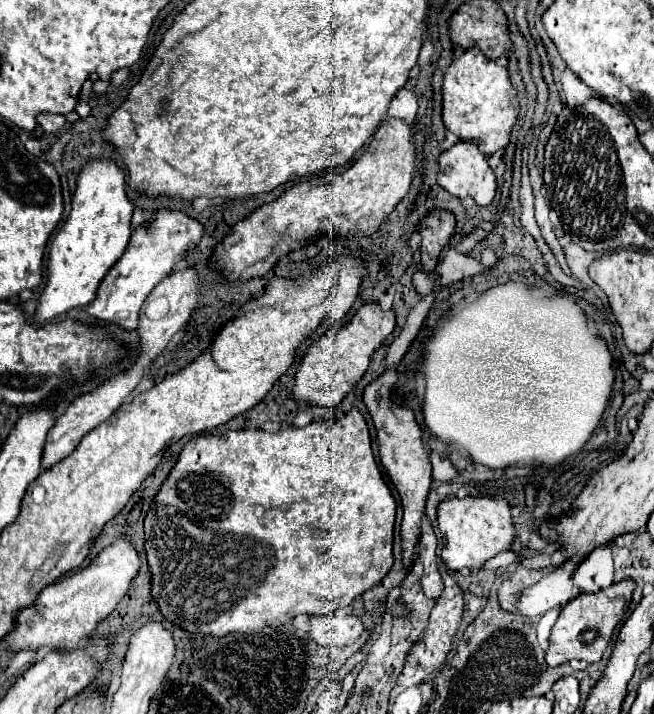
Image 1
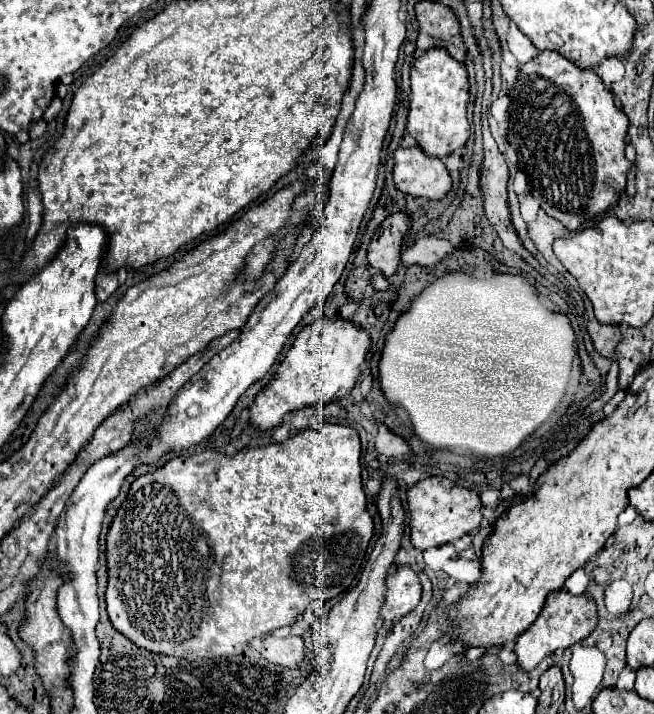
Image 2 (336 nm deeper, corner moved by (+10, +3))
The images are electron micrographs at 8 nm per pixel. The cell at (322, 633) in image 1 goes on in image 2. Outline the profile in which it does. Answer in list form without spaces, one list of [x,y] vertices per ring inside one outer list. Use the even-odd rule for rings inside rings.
[[[269,636],[263,640],[261,654],[273,664],[295,668],[305,658],[305,644],[301,636],[287,636],[287,638]]]

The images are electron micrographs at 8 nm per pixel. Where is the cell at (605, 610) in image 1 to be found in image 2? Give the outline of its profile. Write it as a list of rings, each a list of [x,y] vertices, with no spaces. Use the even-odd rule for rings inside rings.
[[[559,590],[557,596],[555,592],[547,598],[541,614],[537,620],[517,638],[515,644],[515,654],[517,654],[517,664],[525,670],[531,672],[547,654],[555,650],[565,650],[577,642],[583,642],[597,626],[597,602],[589,596],[573,596],[567,590]]]

